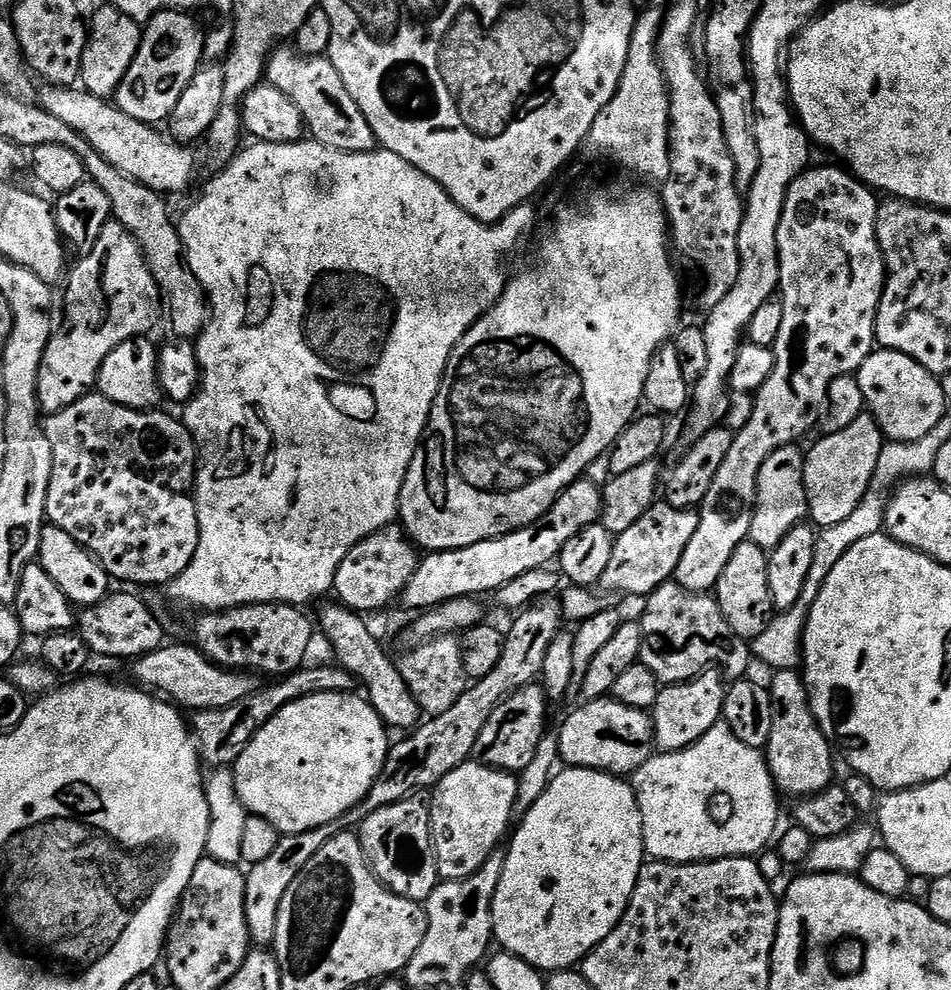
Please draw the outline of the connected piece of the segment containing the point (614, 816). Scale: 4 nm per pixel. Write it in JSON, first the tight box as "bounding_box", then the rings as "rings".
{"bounding_box":[492,766,646,974],"rings":[[[568,766],[563,770],[557,771],[553,775],[551,782],[548,783],[548,788],[542,794],[542,798],[538,798],[538,802],[534,802],[530,811],[523,813],[521,820],[524,821],[521,822],[520,829],[517,832],[515,829],[511,833],[512,845],[506,848],[502,878],[498,882],[498,890],[494,890],[494,902],[492,903],[492,934],[495,943],[500,944],[499,947],[503,951],[522,958],[531,968],[544,974],[576,968],[596,949],[598,942],[602,942],[602,938],[606,938],[606,934],[610,934],[610,930],[614,930],[614,926],[618,926],[618,922],[625,910],[628,909],[628,903],[636,889],[638,874],[646,863],[644,839],[642,838],[642,818],[638,810],[636,792],[631,783],[627,779],[611,776],[608,772],[599,772],[593,768]]]}

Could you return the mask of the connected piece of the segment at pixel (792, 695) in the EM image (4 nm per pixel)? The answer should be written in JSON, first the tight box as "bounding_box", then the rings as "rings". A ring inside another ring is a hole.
{"bounding_box":[766,671,834,798],"rings":[[[799,671],[771,673],[772,684],[767,685],[770,694],[770,710],[774,710],[774,723],[770,725],[770,742],[766,749],[768,768],[772,771],[772,782],[781,793],[784,792],[791,798],[803,798],[821,792],[833,783],[832,780],[832,755],[834,749],[827,738],[822,734],[818,722],[812,713],[808,701],[808,688],[804,685],[804,677]]]}

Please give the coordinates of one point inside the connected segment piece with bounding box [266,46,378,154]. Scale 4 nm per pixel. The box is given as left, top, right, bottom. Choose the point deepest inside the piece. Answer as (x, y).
(331, 117)

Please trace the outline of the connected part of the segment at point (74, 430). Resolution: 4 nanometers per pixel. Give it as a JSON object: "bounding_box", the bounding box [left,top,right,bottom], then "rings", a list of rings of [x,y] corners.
{"bounding_box":[43,394,198,586],"rings":[[[89,394],[80,400],[75,400],[70,406],[66,406],[60,412],[53,412],[43,421],[46,438],[50,438],[52,447],[52,469],[50,470],[50,486],[46,494],[46,506],[44,514],[47,523],[54,528],[66,530],[74,542],[82,545],[90,555],[104,567],[113,581],[121,580],[121,585],[136,586],[132,584],[160,584],[167,586],[186,566],[190,566],[190,558],[198,550],[198,514],[196,513],[196,470],[198,467],[198,453],[196,439],[190,434],[190,430],[184,425],[183,419],[167,416],[161,410],[141,410],[139,408],[127,408],[118,406],[118,402],[110,402],[110,398],[99,394]]]}

